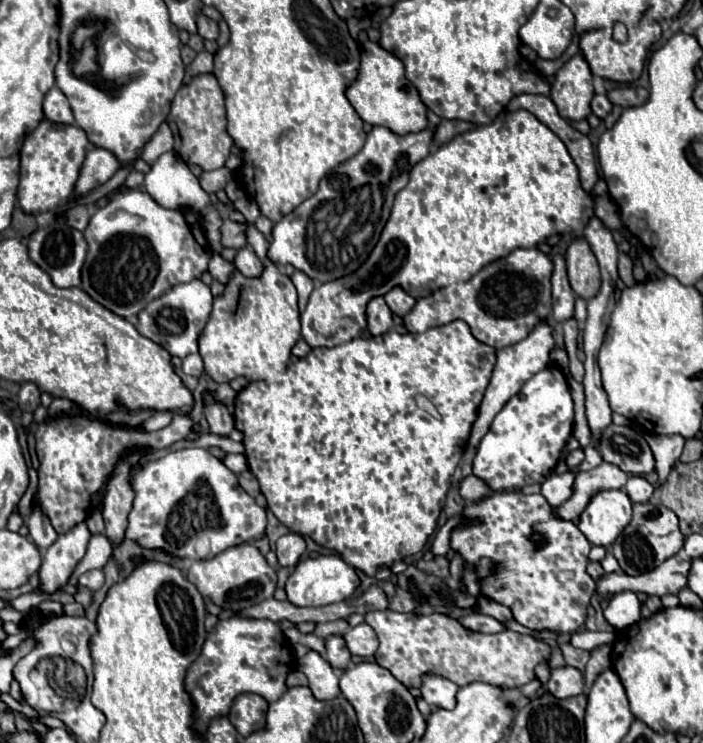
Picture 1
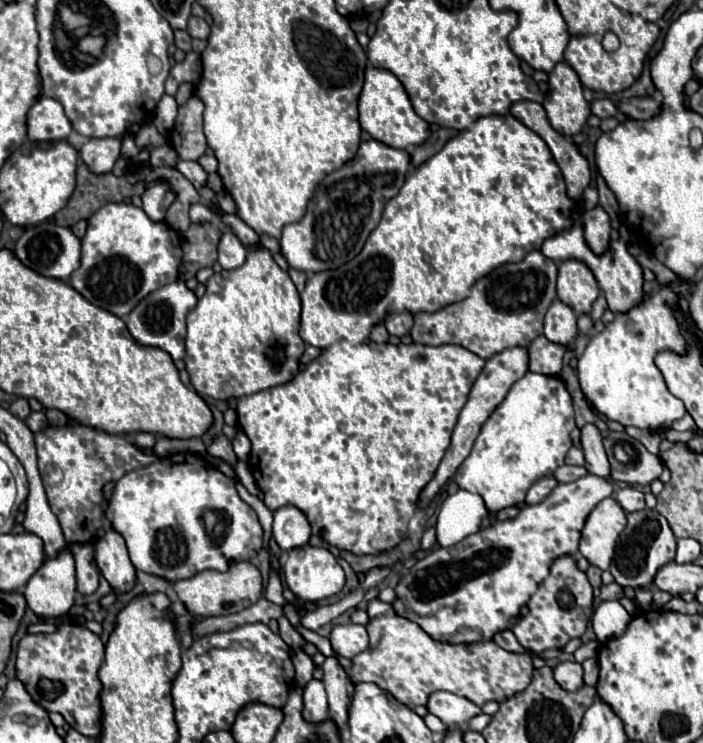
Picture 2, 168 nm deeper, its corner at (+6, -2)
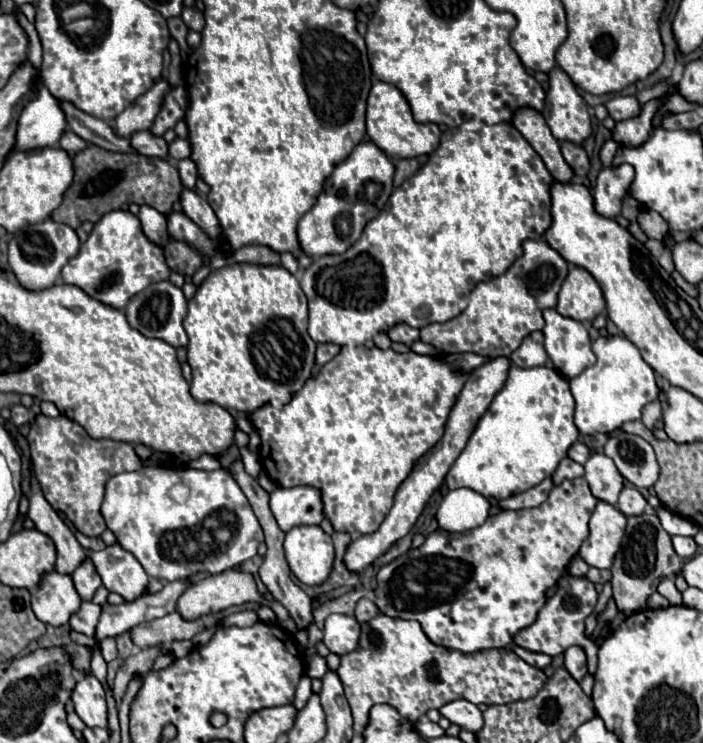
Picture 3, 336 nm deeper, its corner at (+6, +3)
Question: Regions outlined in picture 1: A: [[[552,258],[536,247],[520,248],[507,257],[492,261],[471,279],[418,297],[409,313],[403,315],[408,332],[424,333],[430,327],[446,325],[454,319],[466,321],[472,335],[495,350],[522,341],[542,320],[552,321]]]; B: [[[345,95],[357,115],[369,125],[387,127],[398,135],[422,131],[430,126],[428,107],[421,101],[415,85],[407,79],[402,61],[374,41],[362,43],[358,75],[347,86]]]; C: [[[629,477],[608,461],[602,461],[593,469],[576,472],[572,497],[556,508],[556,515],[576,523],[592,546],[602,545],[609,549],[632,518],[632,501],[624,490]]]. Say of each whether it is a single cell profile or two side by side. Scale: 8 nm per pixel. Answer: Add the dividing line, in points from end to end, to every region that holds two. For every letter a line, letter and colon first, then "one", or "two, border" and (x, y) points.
A: one
B: one
C: two, border (623, 490), (621, 488), (607, 488), (594, 494), (578, 516), (577, 524)

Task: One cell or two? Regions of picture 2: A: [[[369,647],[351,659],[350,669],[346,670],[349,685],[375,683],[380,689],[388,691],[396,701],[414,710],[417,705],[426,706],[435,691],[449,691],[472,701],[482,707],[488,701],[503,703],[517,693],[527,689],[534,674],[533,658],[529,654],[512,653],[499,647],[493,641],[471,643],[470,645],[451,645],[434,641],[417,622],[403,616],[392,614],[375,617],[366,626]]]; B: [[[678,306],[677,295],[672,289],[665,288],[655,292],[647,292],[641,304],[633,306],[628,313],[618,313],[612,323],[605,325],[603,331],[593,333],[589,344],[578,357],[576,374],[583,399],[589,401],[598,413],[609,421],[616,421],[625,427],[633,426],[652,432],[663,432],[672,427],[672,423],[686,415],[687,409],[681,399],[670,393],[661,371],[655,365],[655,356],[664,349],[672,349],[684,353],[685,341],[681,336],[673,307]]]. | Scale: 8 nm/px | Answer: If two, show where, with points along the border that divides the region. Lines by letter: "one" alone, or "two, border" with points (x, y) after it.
A: one
B: one

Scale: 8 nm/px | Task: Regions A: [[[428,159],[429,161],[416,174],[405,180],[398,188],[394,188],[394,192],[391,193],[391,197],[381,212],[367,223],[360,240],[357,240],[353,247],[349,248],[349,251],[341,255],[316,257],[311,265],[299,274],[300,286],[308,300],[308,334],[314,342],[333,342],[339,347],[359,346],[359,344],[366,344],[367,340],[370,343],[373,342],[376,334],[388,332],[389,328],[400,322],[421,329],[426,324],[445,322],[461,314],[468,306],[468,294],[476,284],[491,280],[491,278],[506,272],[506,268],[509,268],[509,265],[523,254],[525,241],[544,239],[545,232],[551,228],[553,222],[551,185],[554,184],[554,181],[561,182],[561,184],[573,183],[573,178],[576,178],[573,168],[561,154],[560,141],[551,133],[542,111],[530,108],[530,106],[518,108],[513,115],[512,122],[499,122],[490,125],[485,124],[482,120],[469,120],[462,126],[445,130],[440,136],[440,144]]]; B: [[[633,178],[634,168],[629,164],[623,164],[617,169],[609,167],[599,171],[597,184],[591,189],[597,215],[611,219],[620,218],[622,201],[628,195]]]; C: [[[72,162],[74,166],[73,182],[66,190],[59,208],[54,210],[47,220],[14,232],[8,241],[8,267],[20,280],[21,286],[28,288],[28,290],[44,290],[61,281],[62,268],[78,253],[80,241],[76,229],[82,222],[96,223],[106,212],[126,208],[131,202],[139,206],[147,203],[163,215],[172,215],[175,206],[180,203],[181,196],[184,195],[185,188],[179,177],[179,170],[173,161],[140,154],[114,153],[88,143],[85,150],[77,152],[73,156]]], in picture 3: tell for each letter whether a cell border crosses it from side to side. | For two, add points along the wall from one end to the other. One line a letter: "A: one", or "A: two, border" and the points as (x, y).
A: two, border (512, 122), (512, 125), (540, 157), (554, 180)
B: one
C: two, border (50, 218), (66, 223), (75, 229)

